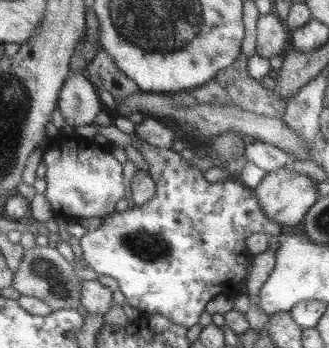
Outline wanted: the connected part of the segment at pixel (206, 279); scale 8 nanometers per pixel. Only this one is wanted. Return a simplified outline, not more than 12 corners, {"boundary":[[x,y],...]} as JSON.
{"boundary":[[131,134],[154,199],[80,238],[146,314],[194,326],[282,235],[235,178]]}

